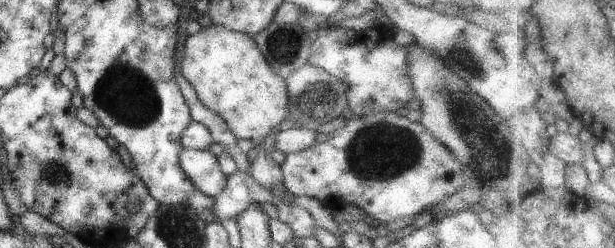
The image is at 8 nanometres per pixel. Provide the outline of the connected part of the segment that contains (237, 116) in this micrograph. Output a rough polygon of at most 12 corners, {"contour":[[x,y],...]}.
{"contour":[[215,24],[180,67],[237,139],[291,119],[286,80],[253,36]]}

